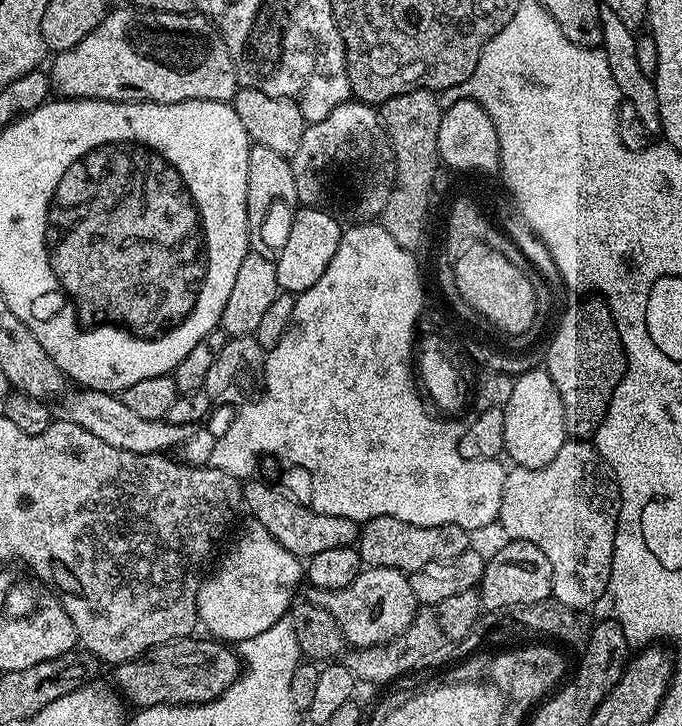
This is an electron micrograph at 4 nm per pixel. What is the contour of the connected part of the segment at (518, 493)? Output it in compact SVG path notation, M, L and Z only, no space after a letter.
M569 439L562 446L562 450L558 450L558 454L554 457L554 462L550 462L541 468L513 467L511 471L505 475L498 528L501 528L501 530L505 532L505 537L507 537L508 540L521 540L522 542L530 542L534 546L538 546L538 550L542 550L542 554L546 554L546 558L550 561L550 570L552 571L552 596L566 606L577 610L585 610L584 608L590 607L591 604L592 607L599 605L602 594L608 588L610 570L614 563L614 553L616 550L616 523L621 515L622 493L618 485L616 485L611 471L606 467L604 461L600 459L599 451L597 451L591 443Z

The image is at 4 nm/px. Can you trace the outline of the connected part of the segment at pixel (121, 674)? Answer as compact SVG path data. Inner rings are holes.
M185 638L182 640L171 640L168 644L159 644L154 646L149 652L144 653L142 656L137 656L135 660L128 660L125 664L115 665L114 672L116 672L116 684L119 695L123 697L129 705L133 704L133 709L139 710L142 708L153 708L159 704L205 704L214 698L218 698L224 691L226 691L232 683L242 675L242 660L231 652L227 643L221 642L215 638L203 638L204 640L196 640L197 638Z

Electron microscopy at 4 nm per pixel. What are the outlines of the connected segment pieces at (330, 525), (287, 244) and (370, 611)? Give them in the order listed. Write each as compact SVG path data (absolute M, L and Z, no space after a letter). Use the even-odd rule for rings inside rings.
M252 478L243 485L242 504L252 511L251 519L257 524L266 526L270 534L290 554L307 558L314 554L322 554L322 550L334 550L335 548L350 548L358 540L357 521L350 518L338 518L334 514L322 514L315 512L307 503L299 504L288 496L283 496L276 488L267 488L260 478Z
M300 206L295 209L292 216L292 225L284 236L284 245L278 248L274 256L276 265L276 277L280 292L299 294L310 290L326 266L330 266L330 258L338 251L338 242L342 231L342 224L339 224L334 217L320 206ZM280 252L280 253L279 253Z
M365 567L358 578L354 578L354 582L342 590L316 590L311 594L311 603L322 606L322 610L336 619L345 641L353 649L378 647L403 635L418 611L418 601L414 590L410 590L408 576L393 568Z

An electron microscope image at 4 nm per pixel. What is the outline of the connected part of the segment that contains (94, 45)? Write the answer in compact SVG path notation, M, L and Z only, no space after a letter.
M131 6L109 11L104 21L78 46L51 57L51 91L57 97L70 100L122 100L125 102L151 102L177 104L183 100L231 101L236 95L238 81L236 67L226 42L220 37L216 25L199 14L158 14L141 12Z

